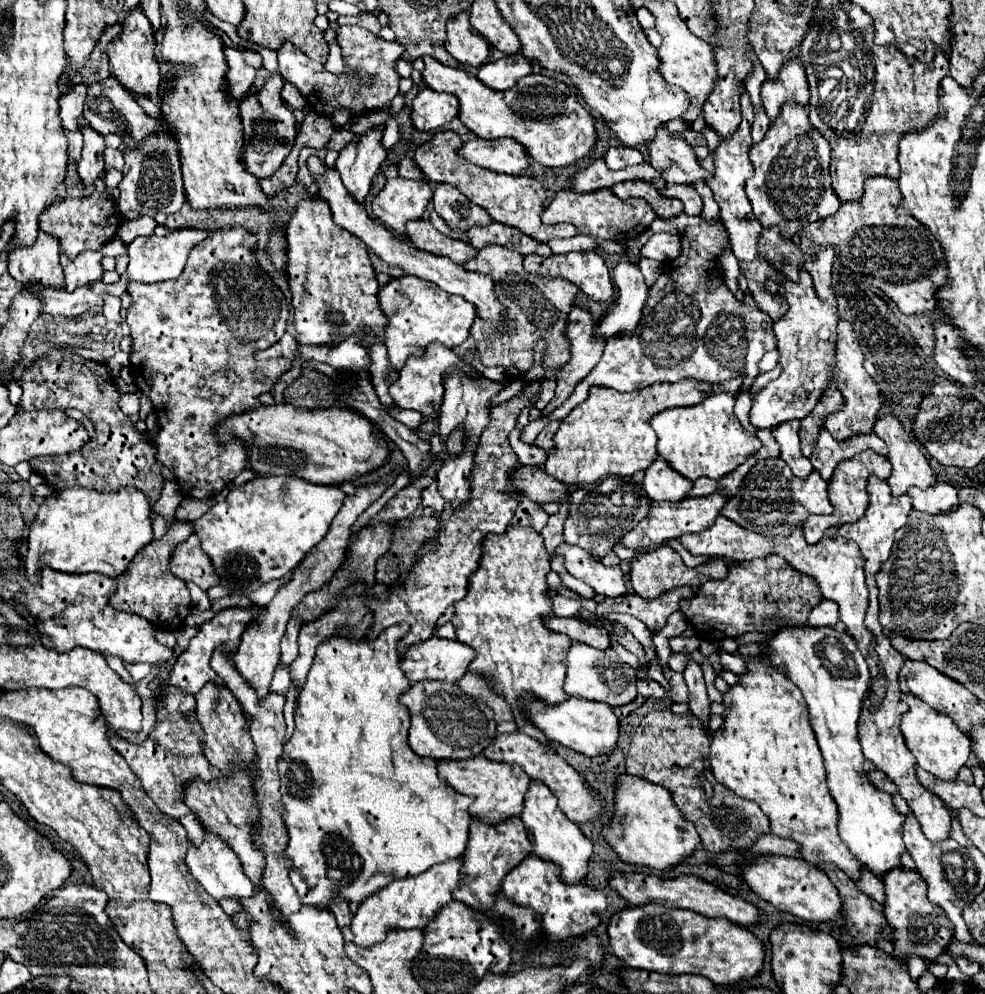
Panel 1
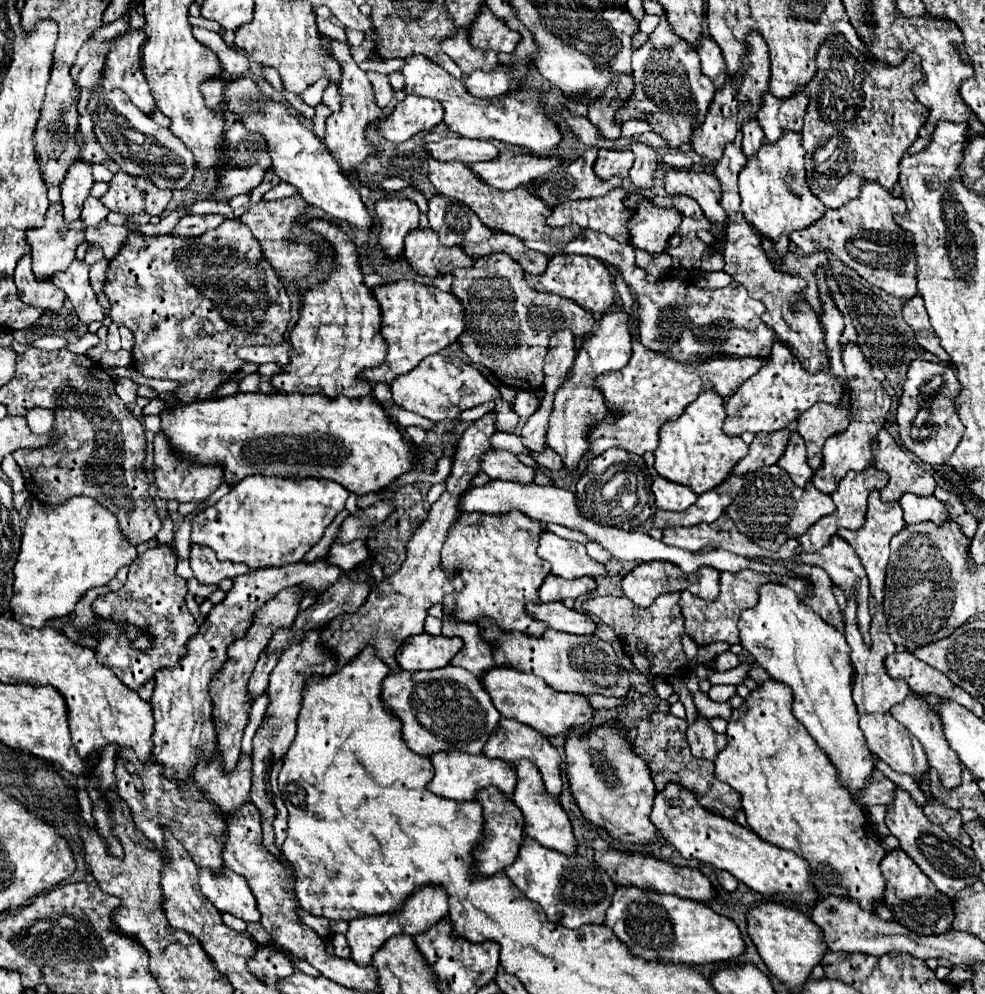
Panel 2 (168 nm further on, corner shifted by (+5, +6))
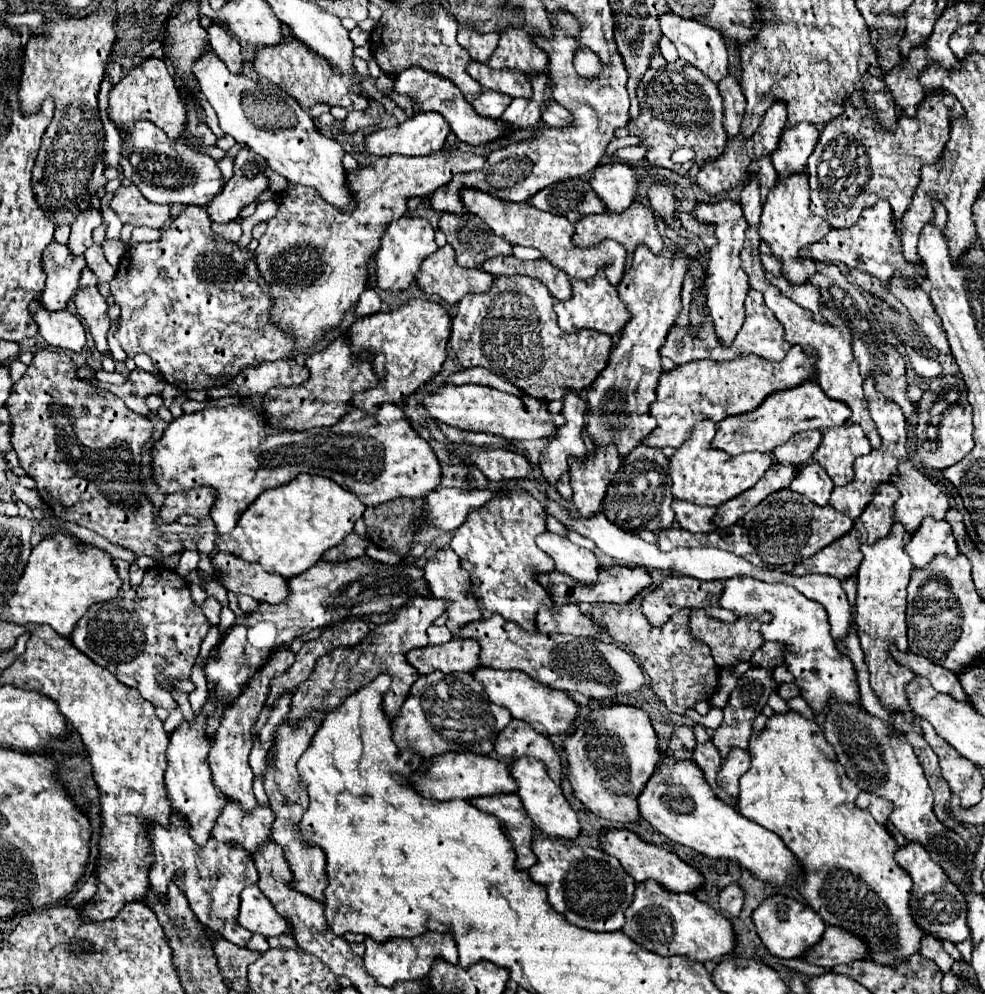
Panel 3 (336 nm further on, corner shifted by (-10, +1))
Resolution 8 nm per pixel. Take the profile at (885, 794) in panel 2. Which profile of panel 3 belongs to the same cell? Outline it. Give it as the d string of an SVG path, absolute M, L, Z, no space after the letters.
M861 792L855 802L859 804L859 808L869 810L869 812L873 814L873 818L875 818L877 822L881 822L881 824L885 824L885 820L887 820L889 814L891 814L891 808L893 808L891 800L881 798L881 796L875 796L875 794L871 794L871 792Z

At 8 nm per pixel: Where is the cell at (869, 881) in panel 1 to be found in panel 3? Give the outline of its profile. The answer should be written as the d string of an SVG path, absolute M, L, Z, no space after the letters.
M926 934L921 940L920 954L933 960L939 966L943 974L950 972L955 962L949 954L945 952L941 941L929 934Z

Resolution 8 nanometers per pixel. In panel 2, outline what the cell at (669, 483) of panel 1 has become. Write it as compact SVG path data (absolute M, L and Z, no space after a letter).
M660 475L654 477L652 493L656 497L656 507L664 511L686 511L698 499L688 487L676 485Z

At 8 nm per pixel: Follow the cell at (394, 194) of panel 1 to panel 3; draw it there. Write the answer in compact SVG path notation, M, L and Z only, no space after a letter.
M401 216L399 220L393 220L383 234L381 248L375 256L375 260L377 260L377 286L383 290L393 290L393 292L405 290L415 280L415 274L417 274L421 262L437 250L437 244L433 240L433 232L435 232L433 226L425 218Z

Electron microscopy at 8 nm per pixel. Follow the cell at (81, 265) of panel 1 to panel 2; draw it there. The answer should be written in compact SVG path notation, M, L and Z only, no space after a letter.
M74 261L68 271L62 271L52 277L52 283L64 291L66 299L72 303L78 319L88 325L92 321L102 321L102 307L96 303L94 291L88 279L88 265L84 261Z

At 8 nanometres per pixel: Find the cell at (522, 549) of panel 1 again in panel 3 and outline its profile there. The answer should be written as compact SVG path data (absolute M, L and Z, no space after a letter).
M509 488L509 496L491 500L487 508L475 508L471 516L467 516L465 524L459 526L459 530L453 532L451 548L461 558L461 566L471 574L471 590L477 600L477 606L483 614L483 618L489 618L491 614L501 614L505 620L517 622L527 632L537 632L535 628L535 612L539 606L553 604L549 592L535 580L539 574L553 572L553 560L547 556L537 544L535 538L547 530L547 514L539 500L535 500L527 490L523 488Z

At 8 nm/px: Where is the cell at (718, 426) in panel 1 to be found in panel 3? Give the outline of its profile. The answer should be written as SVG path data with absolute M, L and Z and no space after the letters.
M703 418L695 424L691 438L679 448L669 460L669 474L671 474L671 492L673 498L687 500L701 506L719 506L747 488L755 486L765 470L771 466L771 454L761 452L745 452L741 456L731 456L711 446L717 434L717 424L709 418Z

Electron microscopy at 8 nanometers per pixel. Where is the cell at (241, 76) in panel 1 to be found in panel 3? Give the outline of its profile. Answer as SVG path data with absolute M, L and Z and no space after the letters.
M211 24L207 28L209 32L209 44L213 48L213 52L227 64L227 68L233 74L241 74L243 70L243 56L241 56L241 46L235 40L235 36L231 36L221 24Z

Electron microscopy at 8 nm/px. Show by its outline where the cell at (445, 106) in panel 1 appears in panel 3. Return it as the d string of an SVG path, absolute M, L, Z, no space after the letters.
M419 112L395 128L369 134L367 152L377 156L425 156L433 150L441 150L449 132L451 128L439 112Z

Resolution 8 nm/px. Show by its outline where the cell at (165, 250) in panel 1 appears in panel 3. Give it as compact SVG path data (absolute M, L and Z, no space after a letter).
M229 222L229 224L213 224L211 226L215 234L227 238L227 240L233 240L237 242L241 236L243 236L243 230L241 230L241 224L239 222Z

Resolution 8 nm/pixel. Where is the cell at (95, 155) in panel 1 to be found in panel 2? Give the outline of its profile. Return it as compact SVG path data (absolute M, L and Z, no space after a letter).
M84 161L74 163L68 169L68 175L62 183L62 207L64 207L64 221L72 223L80 217L82 205L90 195L90 189L94 185L92 179L92 167Z

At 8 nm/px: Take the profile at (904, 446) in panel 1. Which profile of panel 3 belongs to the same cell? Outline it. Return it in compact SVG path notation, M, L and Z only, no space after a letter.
M911 460L899 462L899 474L895 474L891 482L901 492L901 498L895 502L895 518L907 528L907 532L915 532L923 516L933 514L939 520L945 518L949 496L937 482L931 482L921 470L917 470Z

